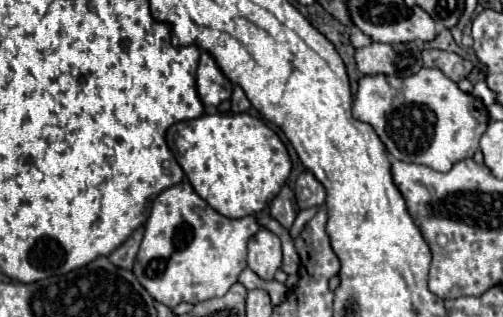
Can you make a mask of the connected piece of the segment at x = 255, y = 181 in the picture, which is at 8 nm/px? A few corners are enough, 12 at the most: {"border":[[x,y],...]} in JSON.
{"border":[[248,113],[176,123],[176,161],[230,219],[264,211],[292,163]]}

